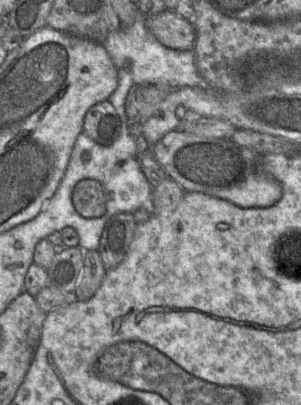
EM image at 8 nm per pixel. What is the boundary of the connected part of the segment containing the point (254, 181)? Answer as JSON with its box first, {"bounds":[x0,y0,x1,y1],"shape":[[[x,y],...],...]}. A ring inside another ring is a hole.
{"bounds":[149,130,282,207],"shape":[[[176,130],[149,147],[154,158],[185,192],[199,192],[239,207],[270,207],[282,197],[280,183],[262,167],[262,155],[230,139],[212,139]]]}

